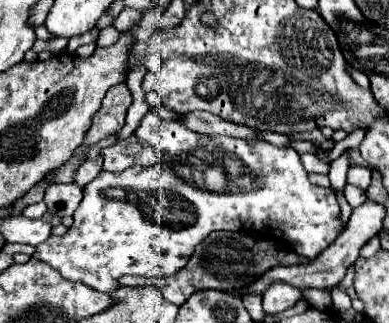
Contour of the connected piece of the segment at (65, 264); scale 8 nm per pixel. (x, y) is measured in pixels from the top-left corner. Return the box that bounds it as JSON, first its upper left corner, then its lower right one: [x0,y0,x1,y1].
[34,110,346,292]

